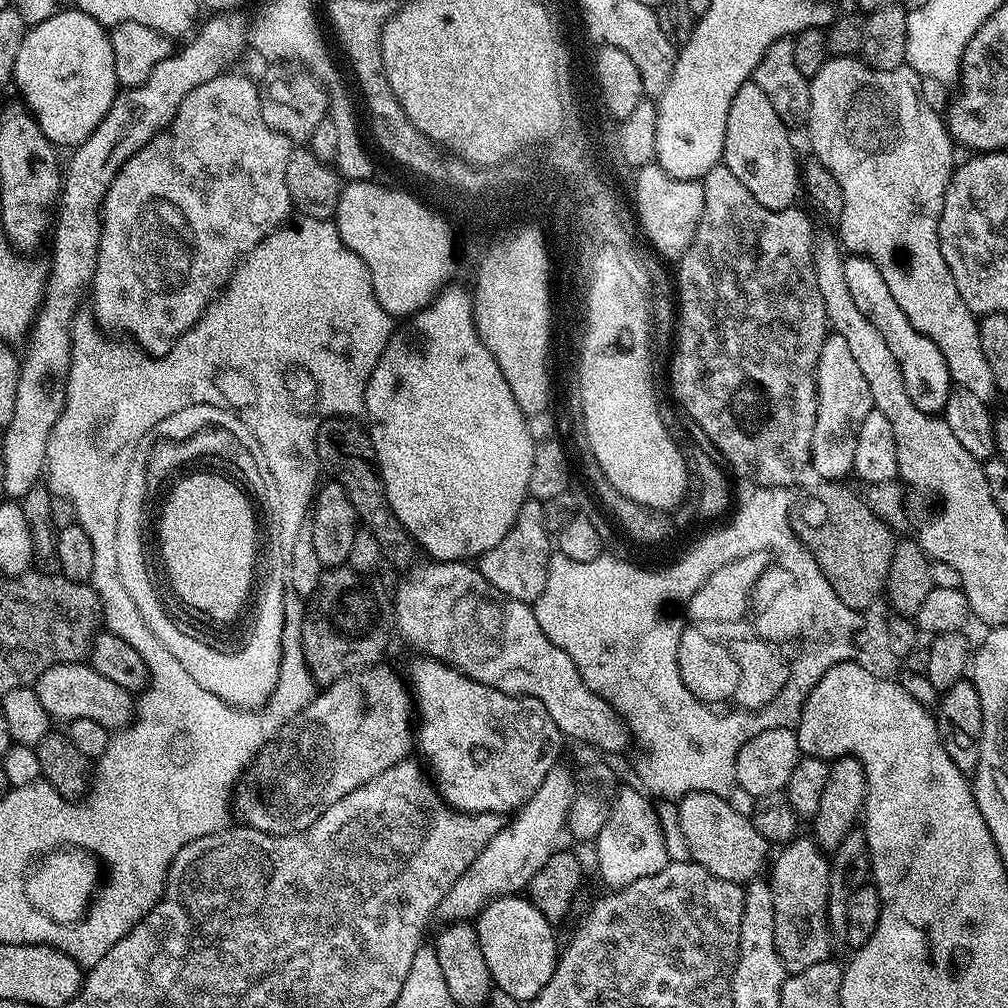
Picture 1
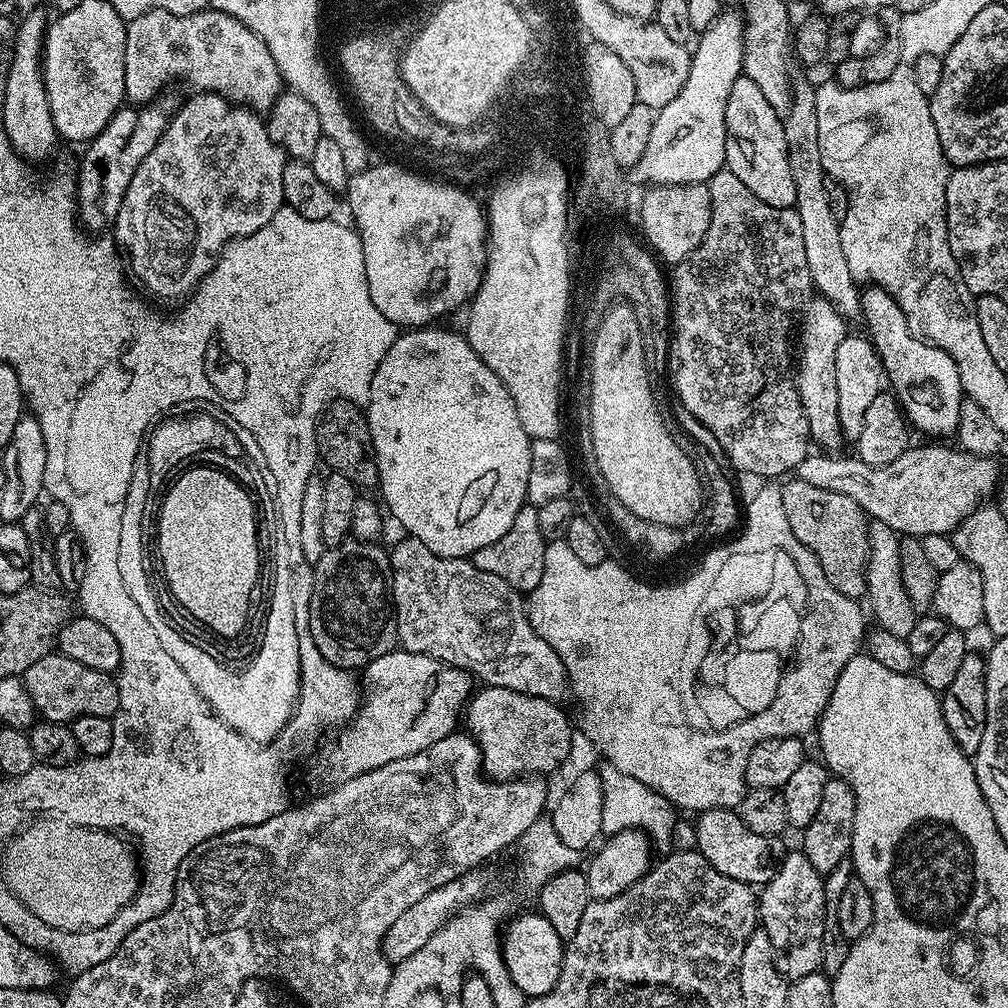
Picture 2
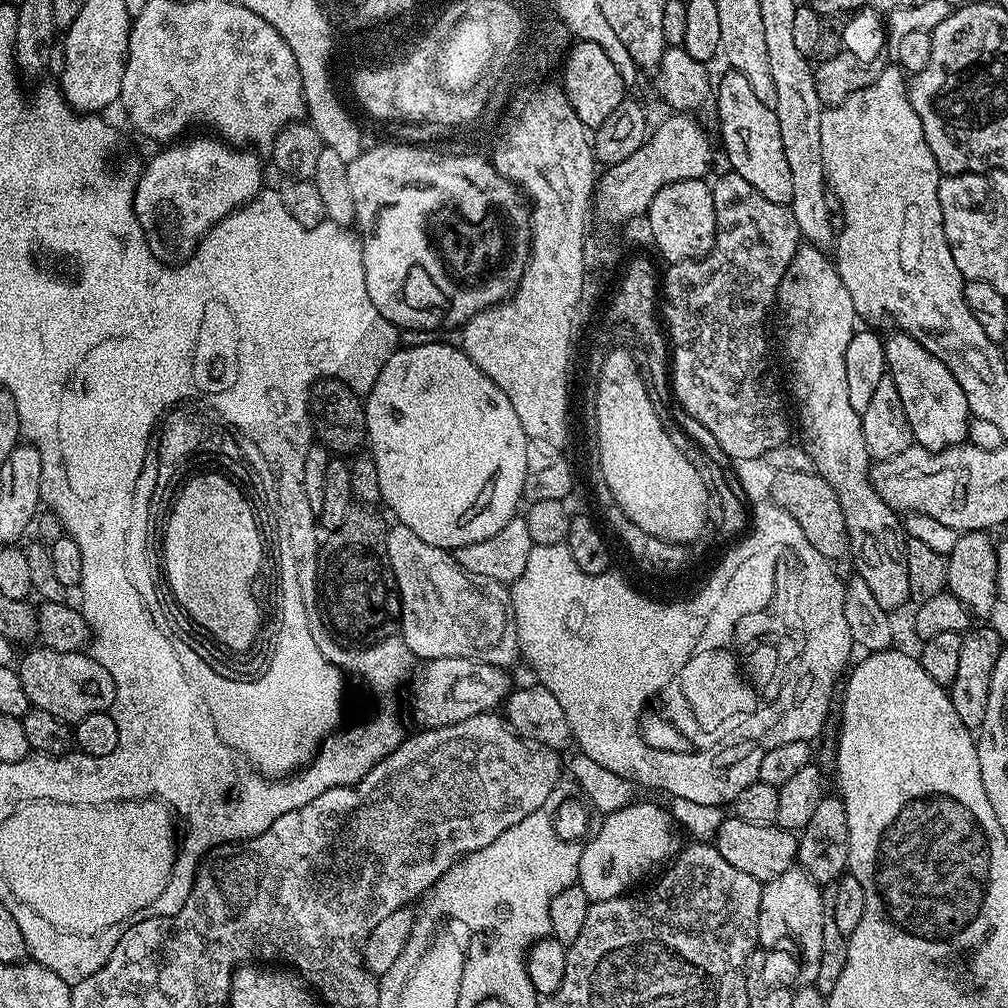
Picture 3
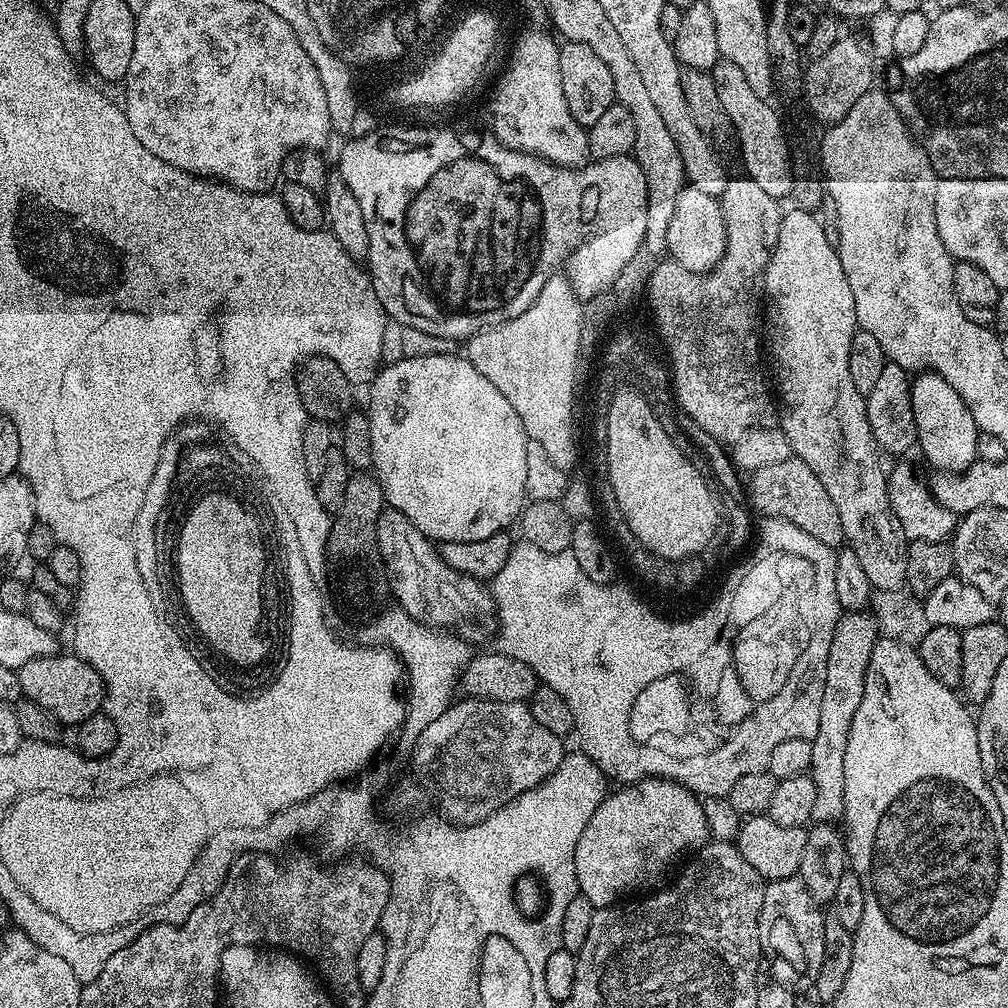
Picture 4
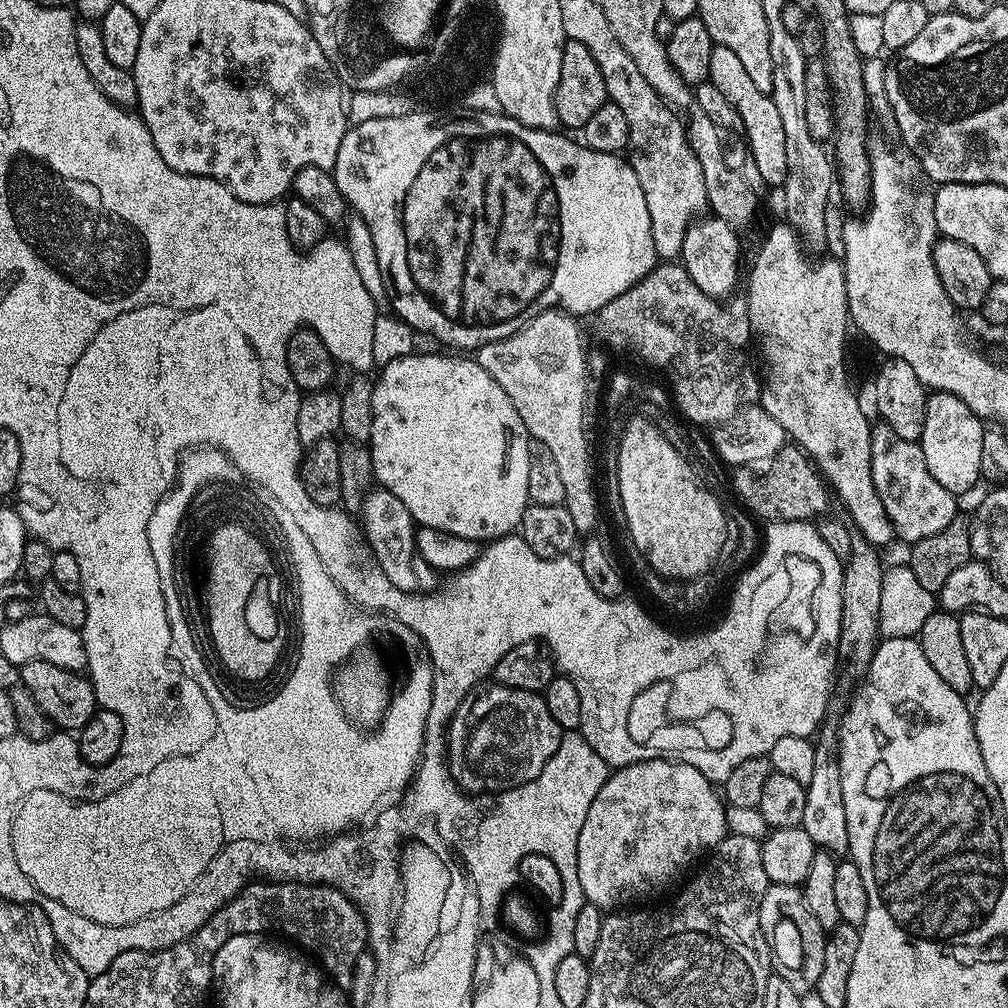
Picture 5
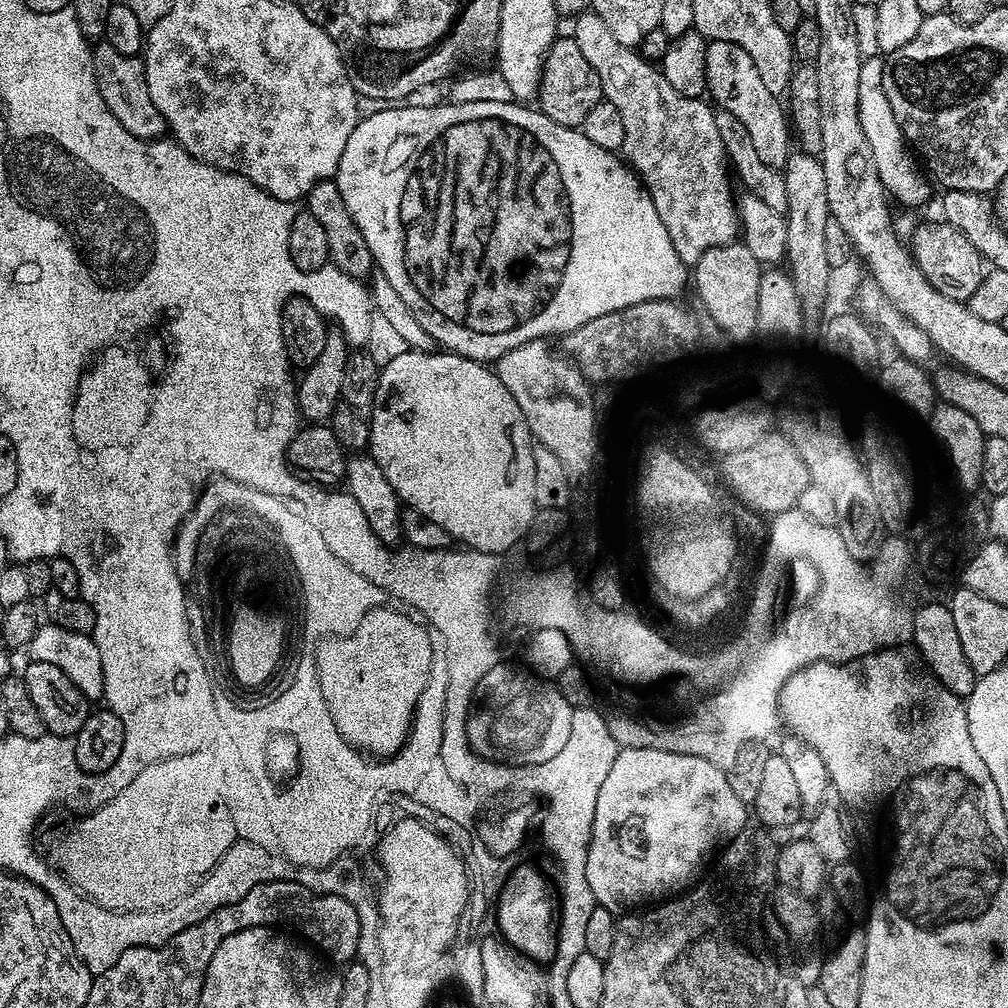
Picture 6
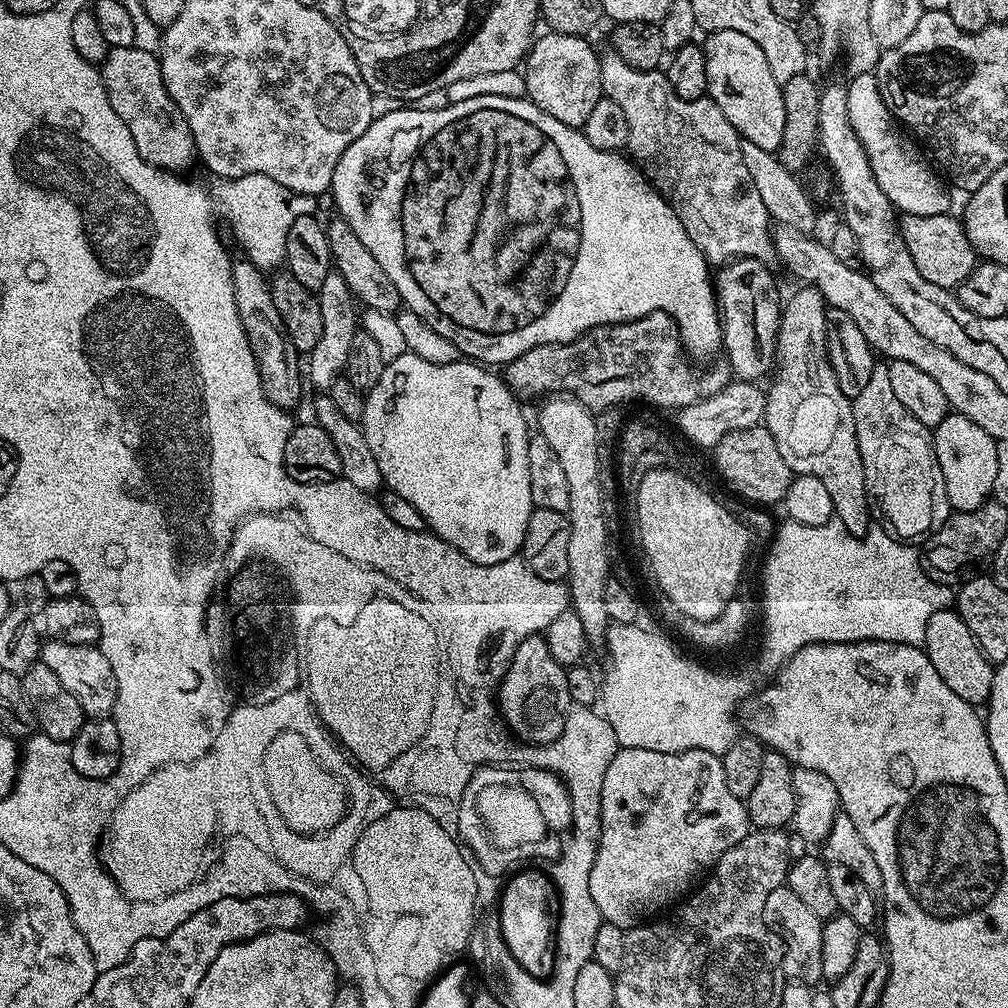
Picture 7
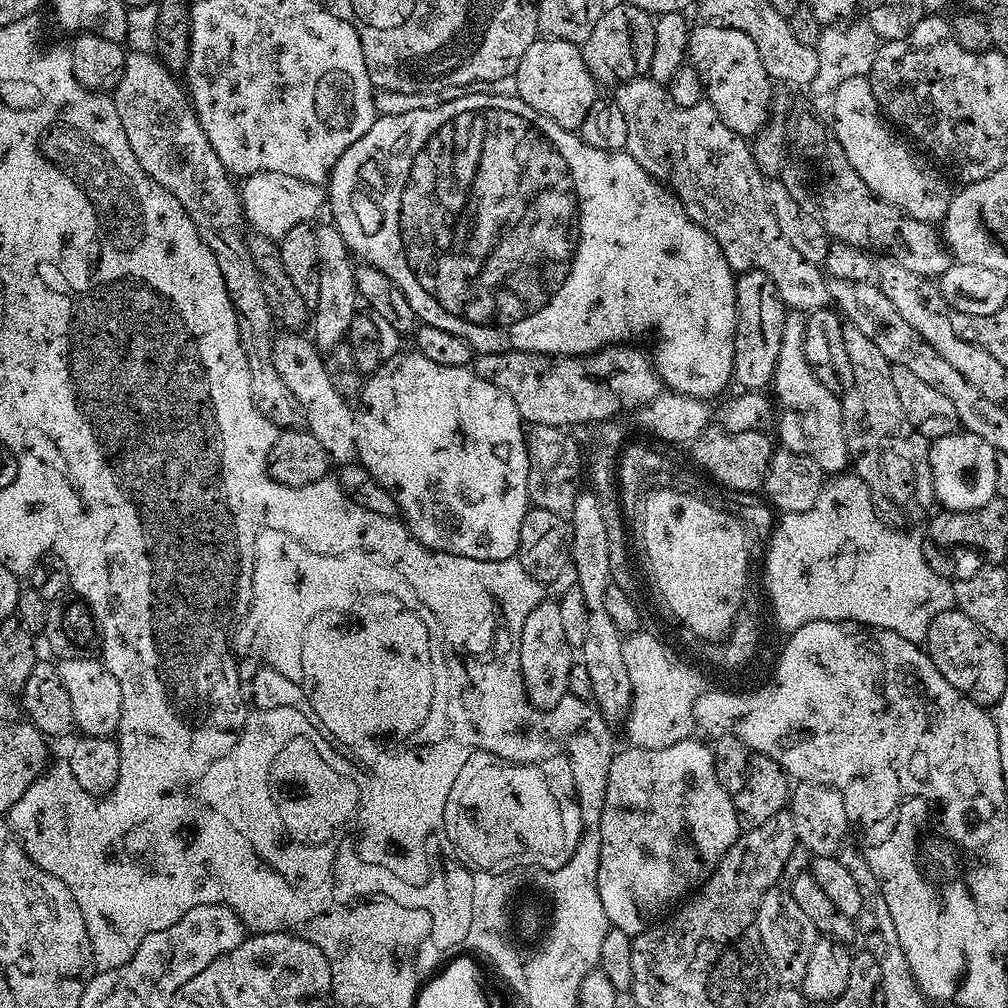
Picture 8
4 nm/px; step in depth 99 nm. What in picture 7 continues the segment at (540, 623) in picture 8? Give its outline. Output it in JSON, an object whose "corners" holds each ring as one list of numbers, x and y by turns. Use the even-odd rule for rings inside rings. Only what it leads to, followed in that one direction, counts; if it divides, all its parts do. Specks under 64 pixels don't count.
{"corners":[[547,639,528,640,520,645,520,653,514,658,512,673,504,686,503,699,507,713,504,722,517,739,543,746,560,737,570,707,568,673,565,665,550,654]]}

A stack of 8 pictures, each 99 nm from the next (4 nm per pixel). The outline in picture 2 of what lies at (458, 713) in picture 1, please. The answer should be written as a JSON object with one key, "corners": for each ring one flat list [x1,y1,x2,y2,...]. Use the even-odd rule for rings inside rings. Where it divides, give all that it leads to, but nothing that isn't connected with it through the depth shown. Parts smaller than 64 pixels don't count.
{"corners":[[491,686,481,687,466,705,466,720,468,716,466,732,480,748,480,762,483,771,493,780,528,778,533,774,549,774,555,771,570,753,571,736,574,731,573,721,572,724,568,721,567,714,560,707,561,705,557,701,522,694,518,690]]}

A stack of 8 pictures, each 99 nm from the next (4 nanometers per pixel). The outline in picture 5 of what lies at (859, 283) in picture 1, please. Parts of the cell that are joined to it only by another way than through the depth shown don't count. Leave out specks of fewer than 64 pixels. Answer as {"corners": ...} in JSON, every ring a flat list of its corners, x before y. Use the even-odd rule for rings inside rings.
{"corners":[[932,392,926,402,926,414,922,434,918,441,926,466,941,486,953,494,968,492,976,483,981,483,982,438,986,428,962,398,949,392]]}

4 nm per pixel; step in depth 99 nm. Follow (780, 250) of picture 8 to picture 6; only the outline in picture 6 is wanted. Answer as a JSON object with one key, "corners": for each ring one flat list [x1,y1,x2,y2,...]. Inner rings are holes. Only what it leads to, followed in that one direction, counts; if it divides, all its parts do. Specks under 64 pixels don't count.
{"corners":[[582,12,571,24,572,39,578,42,586,62,594,66,598,82,602,82,603,99,614,102,614,106,618,106,618,114,622,114,622,126,626,126,623,159,644,183,654,202,654,210,658,210,658,218,662,218,662,226,666,226,670,242,674,242,674,250,681,260,685,265,692,266,707,248,733,243,740,232,740,214,734,196,732,200,732,188,728,185,730,165,722,144,722,134,718,132,713,105,704,98,686,98,678,94,678,90,666,82,659,67,645,60,636,48,622,46,596,12]]}

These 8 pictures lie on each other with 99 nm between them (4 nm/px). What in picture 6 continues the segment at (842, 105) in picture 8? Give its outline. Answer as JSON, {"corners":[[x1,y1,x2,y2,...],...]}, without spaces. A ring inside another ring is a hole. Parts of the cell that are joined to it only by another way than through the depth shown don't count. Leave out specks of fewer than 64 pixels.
{"corners":[[880,54,861,59,858,70,858,116,862,122,862,130,866,133,866,142,870,142,874,166,878,166,878,178,882,178,885,192,893,201,898,200,910,208,920,208,931,198,933,185,905,140,902,126,898,126,898,118,894,118,894,110,890,110,886,86,882,86,884,62,885,57]]}

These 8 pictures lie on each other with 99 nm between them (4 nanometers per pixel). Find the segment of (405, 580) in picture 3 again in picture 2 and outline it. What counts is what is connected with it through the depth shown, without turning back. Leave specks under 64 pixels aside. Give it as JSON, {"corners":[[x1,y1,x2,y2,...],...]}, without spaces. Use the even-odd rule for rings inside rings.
{"corners":[[403,538,397,542,393,548,390,548,392,558,392,602,396,605,396,635,398,644,405,652,417,652,418,654,426,654,430,658,440,660,443,664,454,664,456,667,471,672,473,677,481,685,491,686,494,688,505,688,506,690,518,690,522,694,530,694,531,696,541,696,547,700,557,702,563,701,565,692,569,691,568,675,564,669,562,658,558,658,558,654,554,650,554,646,550,646,546,642,546,638,542,638,534,630,534,626,528,621,528,610,526,600,519,592,515,592,512,587,502,578,494,578,494,574,486,574,486,570,478,570,472,565,471,559,465,558,442,558,438,554,434,554,430,550,426,550,426,546,422,546,422,542,411,538]]}

